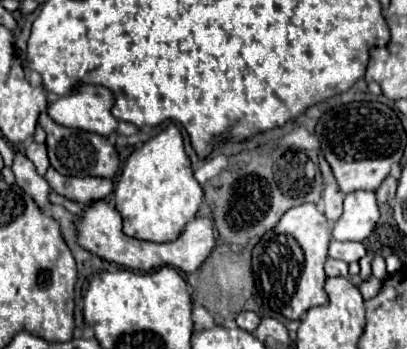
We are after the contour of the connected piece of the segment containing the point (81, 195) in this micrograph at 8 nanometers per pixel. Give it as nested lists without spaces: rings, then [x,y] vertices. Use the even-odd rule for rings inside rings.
[[[48,167],[46,175],[44,175],[50,183],[50,187],[70,199],[70,201],[78,201],[82,205],[92,205],[96,201],[102,201],[106,199],[112,191],[114,191],[114,185],[110,179],[102,179],[102,177],[71,177],[60,175],[56,169]]]

